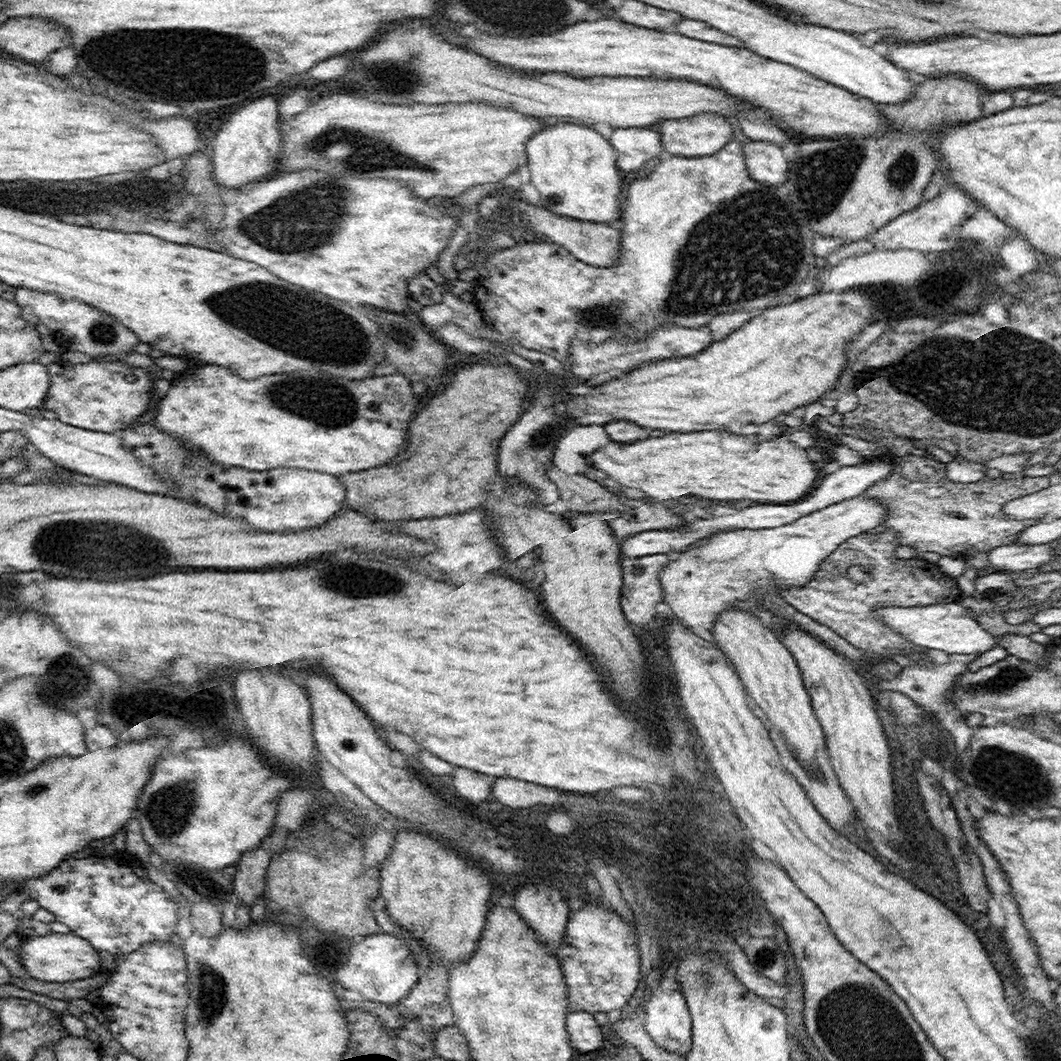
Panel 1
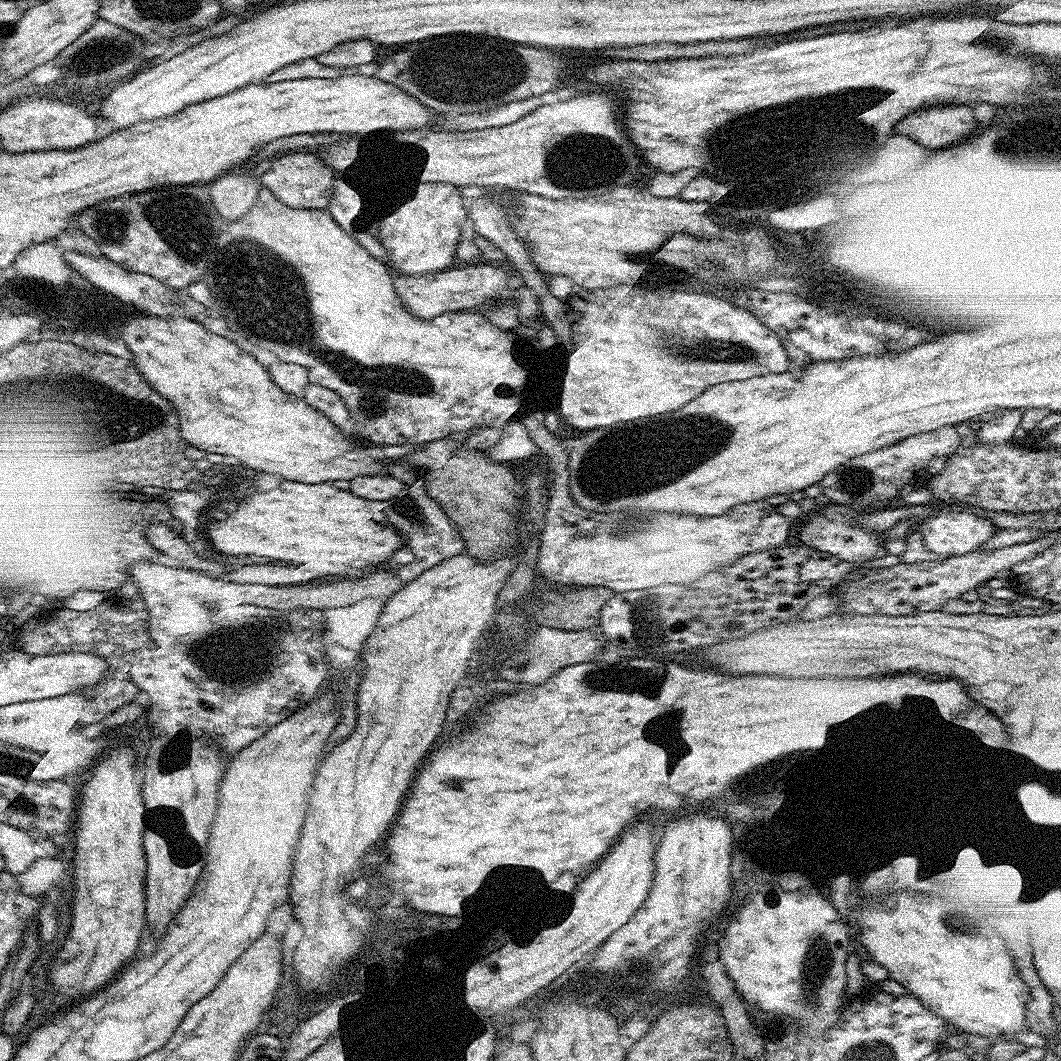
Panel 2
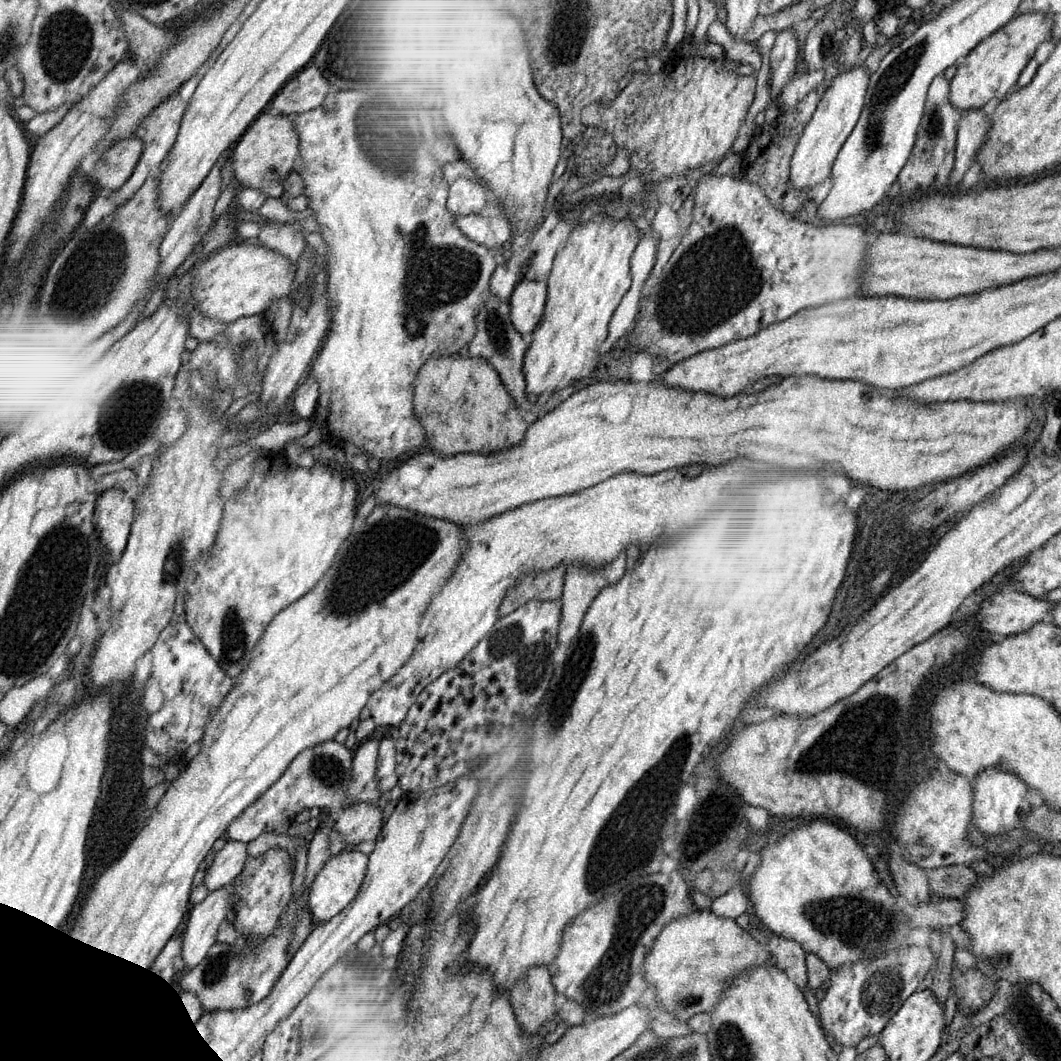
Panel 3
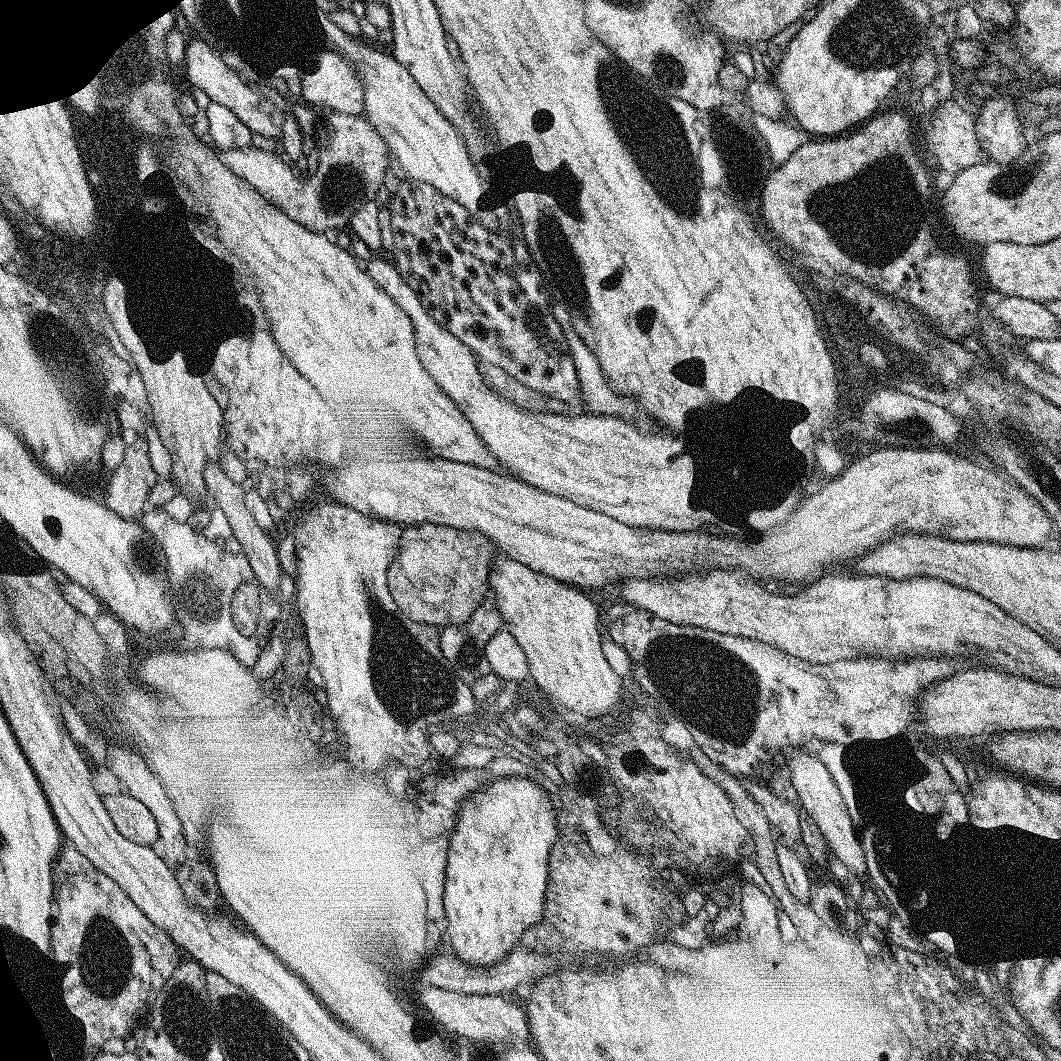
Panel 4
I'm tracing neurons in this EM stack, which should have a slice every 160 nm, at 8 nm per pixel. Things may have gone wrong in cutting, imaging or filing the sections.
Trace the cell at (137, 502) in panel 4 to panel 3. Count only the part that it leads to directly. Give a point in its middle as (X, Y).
(114, 514)

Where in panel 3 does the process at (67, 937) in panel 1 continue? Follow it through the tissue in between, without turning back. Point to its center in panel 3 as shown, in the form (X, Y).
(911, 1038)

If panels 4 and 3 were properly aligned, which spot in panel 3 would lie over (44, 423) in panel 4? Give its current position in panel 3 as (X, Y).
(13, 550)

